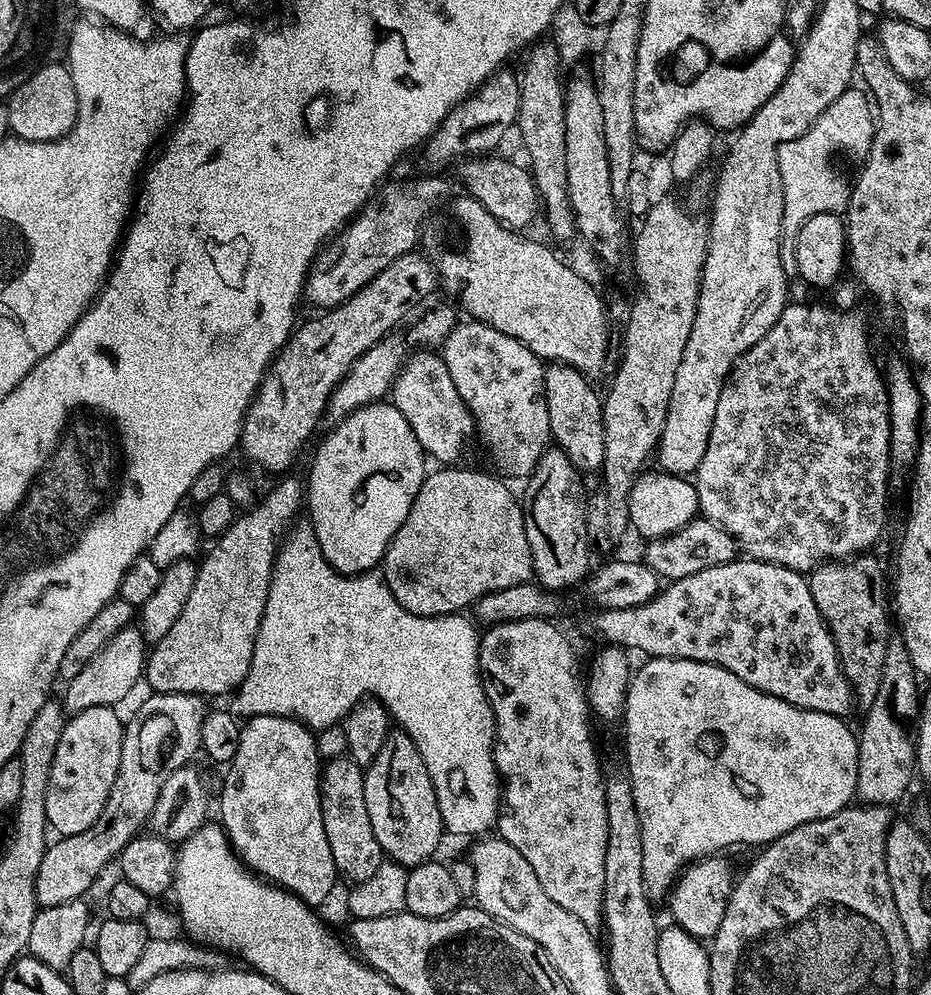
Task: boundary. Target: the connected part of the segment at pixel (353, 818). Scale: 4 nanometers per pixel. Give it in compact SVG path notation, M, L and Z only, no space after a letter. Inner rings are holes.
M351 758L333 759L323 765L320 777L320 805L322 826L326 830L326 842L330 842L330 854L334 854L334 866L348 882L361 884L378 870L382 853L374 829L370 827L370 814L366 814L364 774L361 765L354 765Z

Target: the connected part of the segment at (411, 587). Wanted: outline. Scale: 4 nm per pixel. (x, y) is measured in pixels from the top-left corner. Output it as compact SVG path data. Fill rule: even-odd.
M440 466L437 472L429 471L425 475L422 486L414 498L414 506L410 506L410 514L406 514L406 522L398 526L398 534L388 543L382 561L384 580L390 586L396 601L410 614L419 616L450 616L463 613L471 609L477 600L481 600L486 594L506 590L510 586L527 584L533 579L532 555L530 554L530 542L526 542L526 526L524 525L524 509L521 501L516 501L516 496L499 480L499 475L491 476L488 472L475 472L472 468L460 468L461 466Z

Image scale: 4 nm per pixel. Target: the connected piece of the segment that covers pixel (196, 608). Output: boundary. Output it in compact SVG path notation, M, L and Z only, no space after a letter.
M284 480L260 505L257 503L245 514L236 519L221 536L215 537L212 549L203 553L204 561L199 561L194 578L194 590L186 598L186 606L174 626L157 644L151 647L146 656L146 684L152 687L153 693L181 692L191 696L209 698L235 693L240 683L250 670L254 654L254 642L258 638L258 626L266 606L266 598L272 581L272 568L276 564L276 553L282 537L285 535L284 524L293 523L292 516L302 512L302 501L306 496L303 483L296 480Z

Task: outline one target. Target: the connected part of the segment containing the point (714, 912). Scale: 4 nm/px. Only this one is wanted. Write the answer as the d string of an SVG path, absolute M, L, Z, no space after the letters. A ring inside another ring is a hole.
M727 855L705 856L704 859L688 865L672 886L666 905L672 911L675 927L686 930L686 934L696 937L701 942L711 941L718 926L722 926L722 914L726 914L728 900L734 887L734 872L728 865Z

